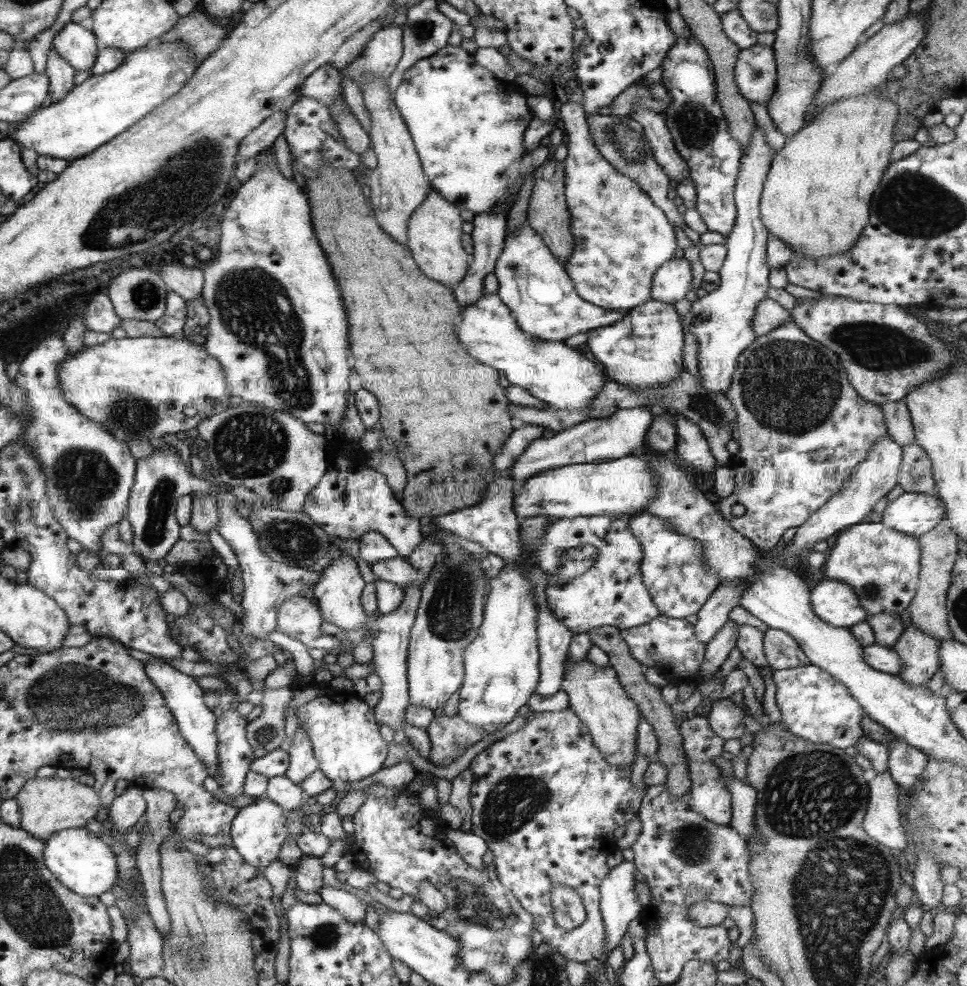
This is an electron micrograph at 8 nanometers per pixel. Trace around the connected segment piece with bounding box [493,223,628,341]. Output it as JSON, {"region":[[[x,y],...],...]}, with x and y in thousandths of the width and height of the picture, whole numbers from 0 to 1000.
{"region":[[[545,226],[522,242],[519,258],[510,276],[515,283],[514,299],[529,315],[536,331],[558,345],[583,346],[599,337],[631,332],[643,325],[648,315],[631,315],[605,305],[597,296],[583,268],[563,247],[560,240]]]}

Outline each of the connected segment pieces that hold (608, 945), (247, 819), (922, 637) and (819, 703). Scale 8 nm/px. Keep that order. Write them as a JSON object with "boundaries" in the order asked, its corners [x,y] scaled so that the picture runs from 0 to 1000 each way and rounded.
{"boundaries":[[[[644,873],[642,876],[635,878],[627,886],[623,897],[620,899],[620,925],[625,932],[625,961],[624,969],[630,970],[633,963],[635,963],[643,951],[648,946],[651,935],[656,931],[661,931],[664,924],[664,919],[660,914],[656,900],[658,900],[658,877],[654,874]]],[[[271,807],[256,817],[246,820],[241,830],[240,843],[241,859],[252,869],[252,872],[263,880],[275,880],[287,872],[287,865],[298,848],[298,828],[295,820],[286,812]]],[[[941,634],[934,639],[923,658],[933,671],[929,686],[946,697],[959,696],[971,680],[973,649]]],[[[842,673],[827,677],[798,680],[802,694],[802,716],[807,719],[813,740],[842,755],[857,755],[865,759],[884,757],[893,745],[890,728],[895,721],[878,700],[857,682]]]]}

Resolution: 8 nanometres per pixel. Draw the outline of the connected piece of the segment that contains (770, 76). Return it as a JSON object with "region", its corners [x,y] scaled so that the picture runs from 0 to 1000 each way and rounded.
{"region":[[[783,44],[765,51],[759,68],[759,81],[767,97],[776,103],[794,104],[801,94],[804,82],[799,50]]]}

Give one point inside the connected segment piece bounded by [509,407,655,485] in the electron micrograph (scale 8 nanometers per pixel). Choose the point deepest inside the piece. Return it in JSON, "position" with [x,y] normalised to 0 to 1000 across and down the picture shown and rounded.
{"position":[629,444]}

